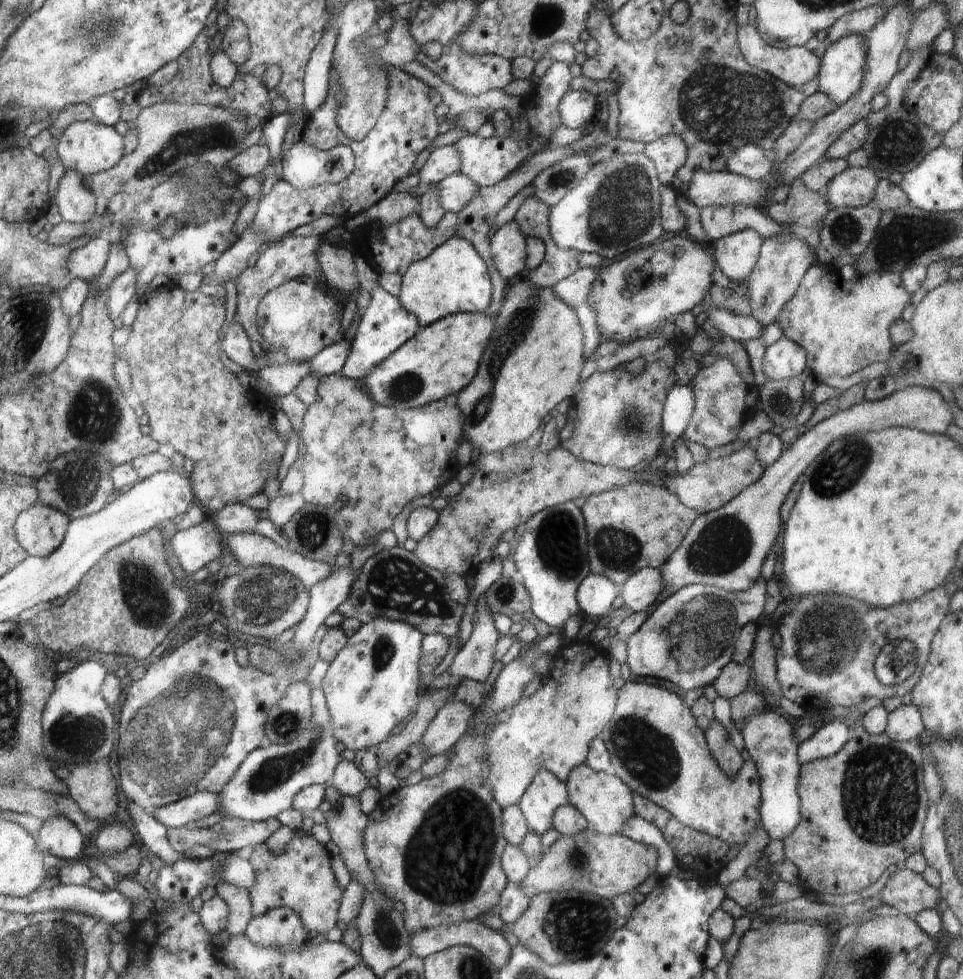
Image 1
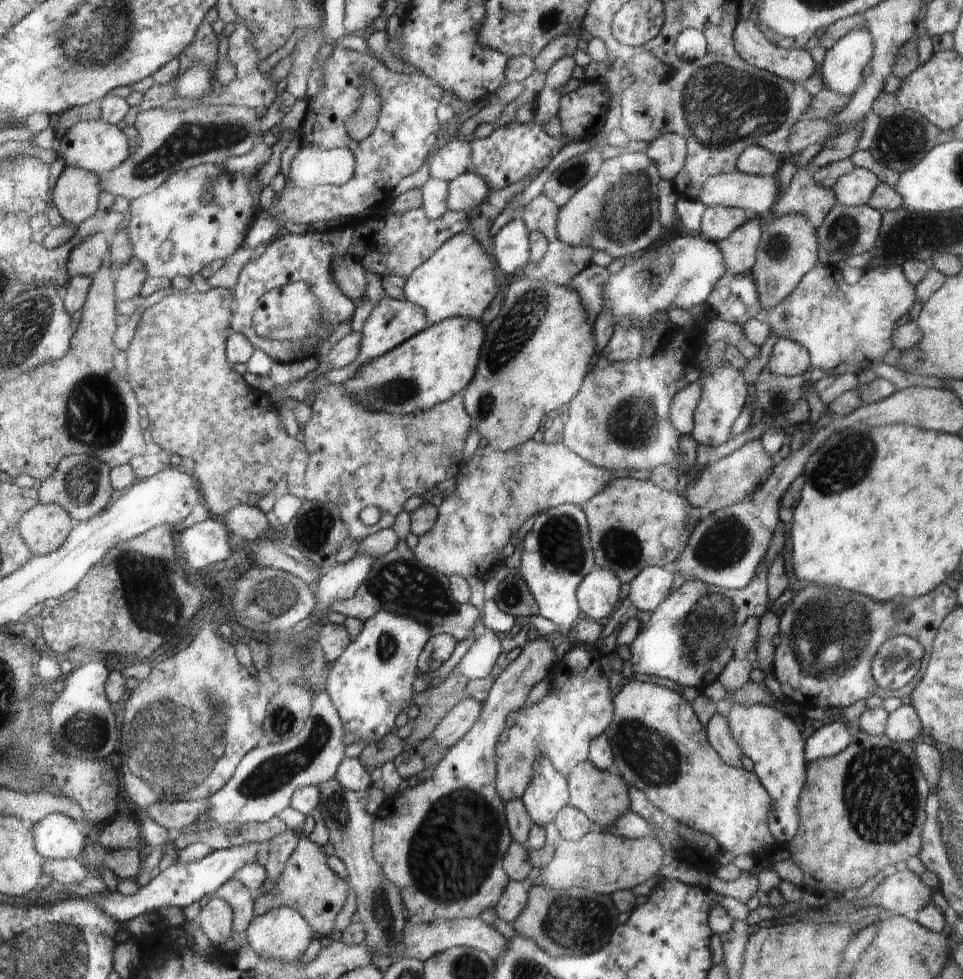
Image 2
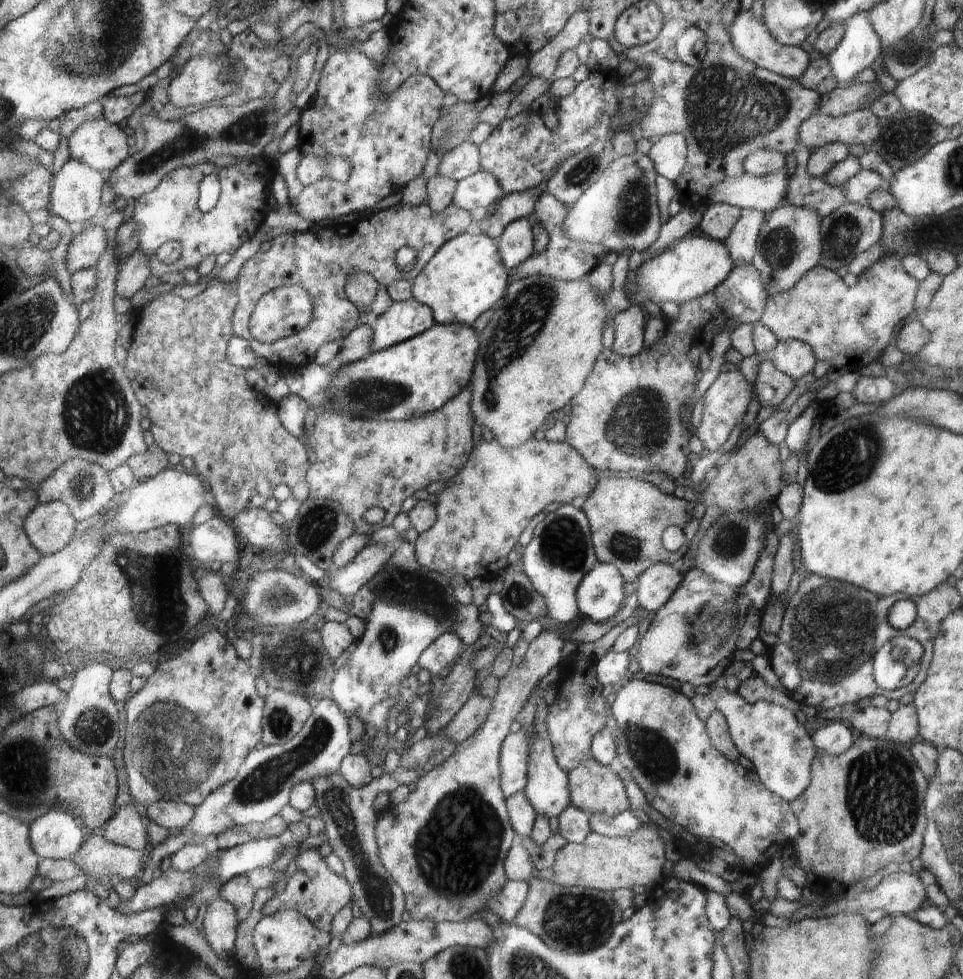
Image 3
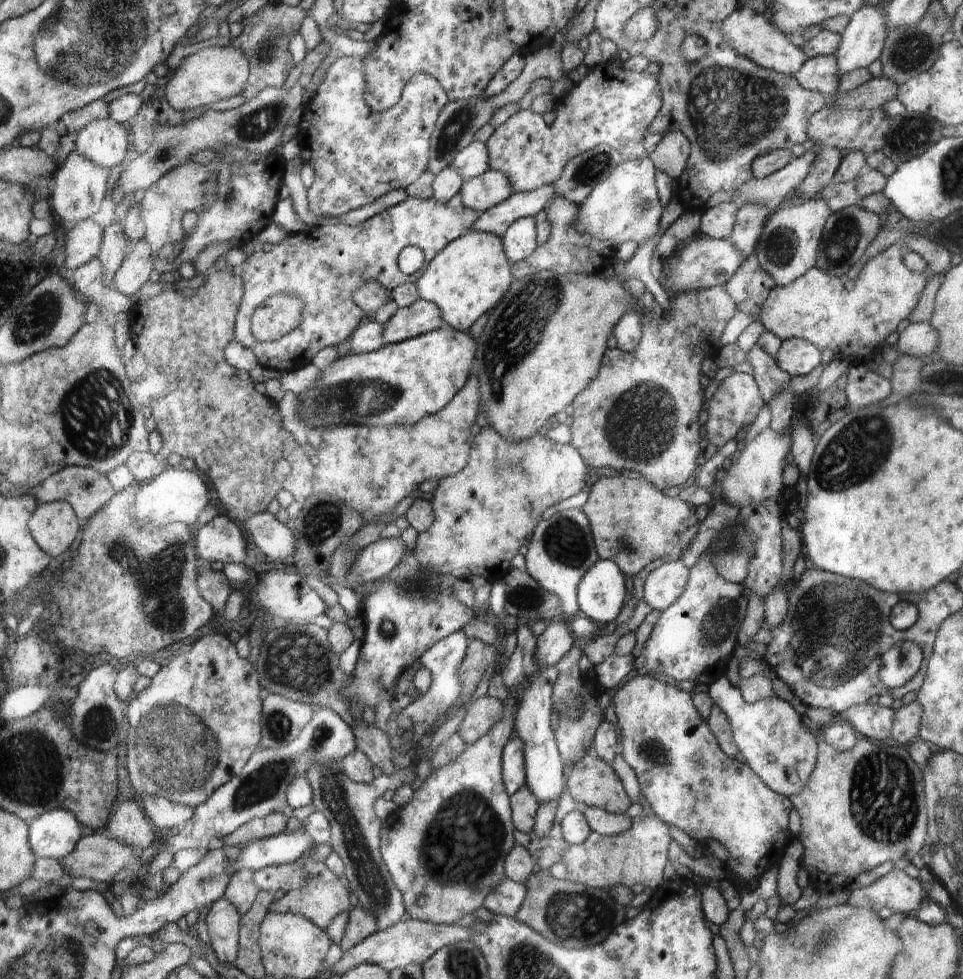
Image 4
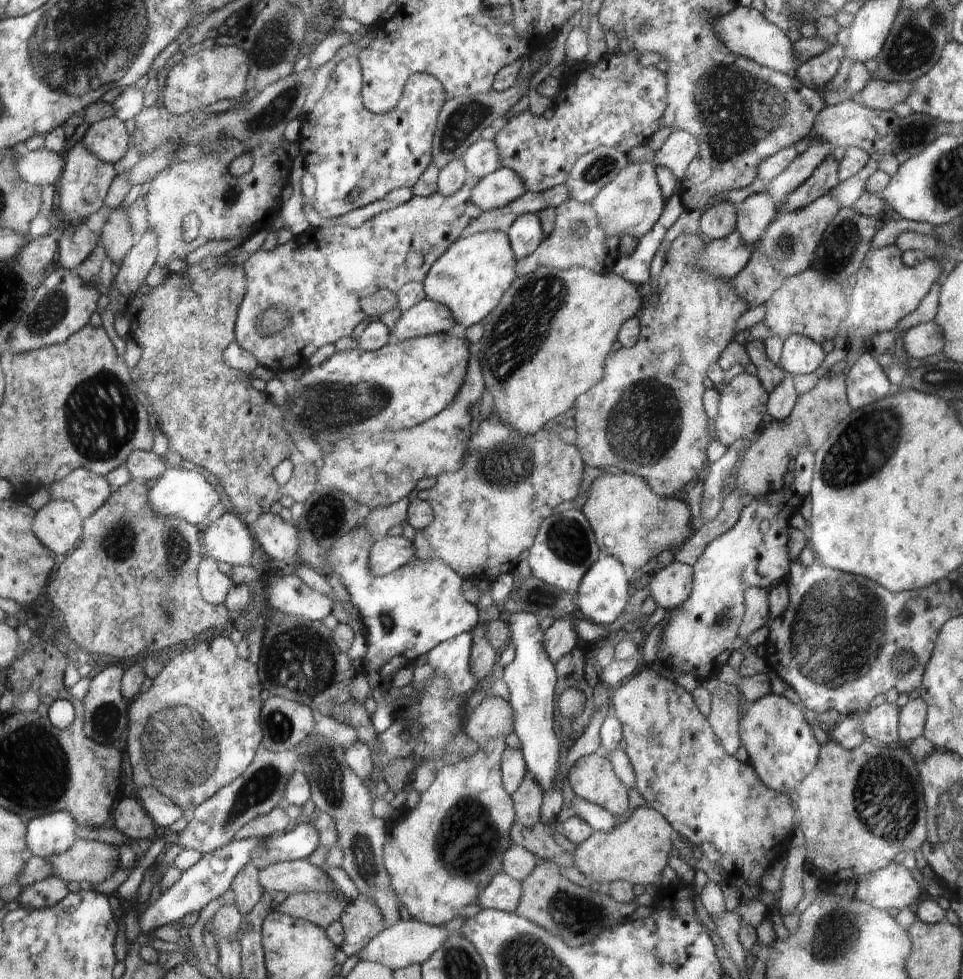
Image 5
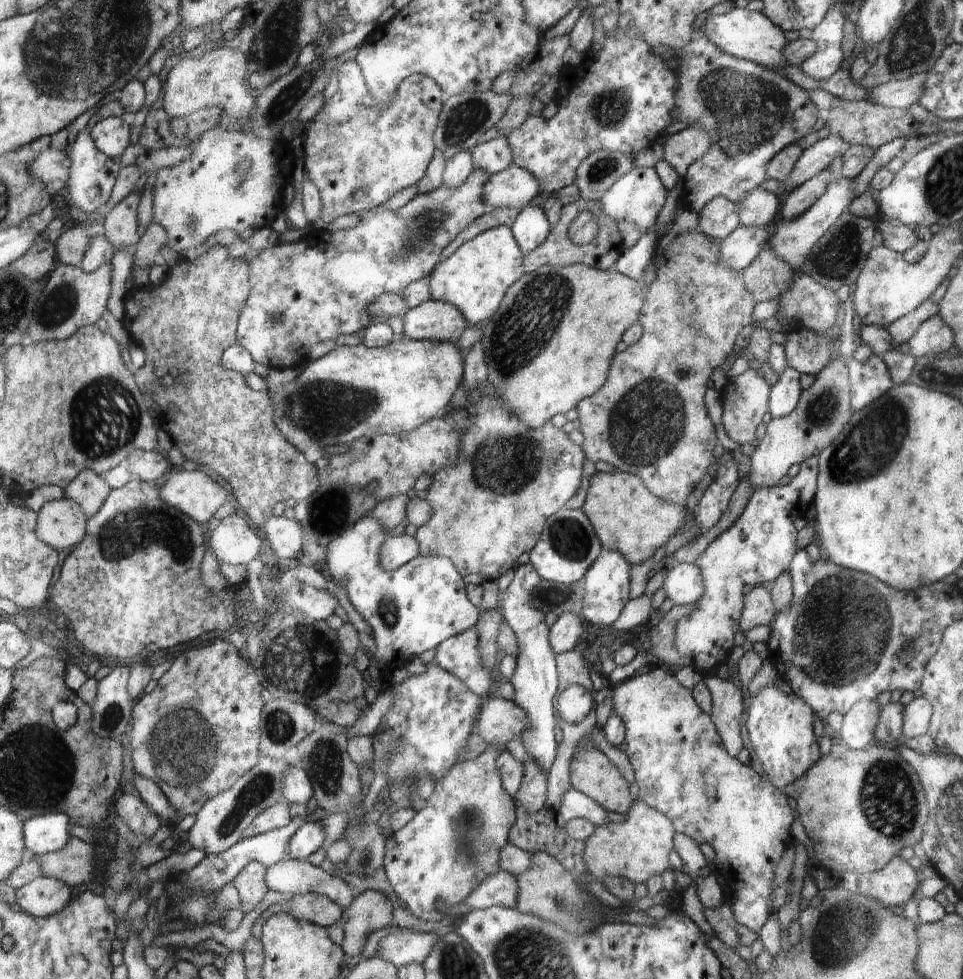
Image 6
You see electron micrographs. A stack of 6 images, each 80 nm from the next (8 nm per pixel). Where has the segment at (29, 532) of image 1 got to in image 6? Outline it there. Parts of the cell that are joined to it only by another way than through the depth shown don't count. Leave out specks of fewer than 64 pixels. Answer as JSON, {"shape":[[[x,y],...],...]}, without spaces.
{"shape":[[[72,499],[51,500],[40,509],[40,540],[57,551],[77,546],[84,540],[84,511]]]}

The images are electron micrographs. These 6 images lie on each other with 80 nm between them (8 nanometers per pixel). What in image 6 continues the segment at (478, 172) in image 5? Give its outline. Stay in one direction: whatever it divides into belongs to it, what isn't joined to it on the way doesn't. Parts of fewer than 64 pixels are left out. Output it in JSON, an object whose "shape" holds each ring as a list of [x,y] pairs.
{"shape":[[[504,136],[488,142],[480,141],[471,151],[471,155],[476,169],[488,171],[492,175],[514,164],[514,150]]]}

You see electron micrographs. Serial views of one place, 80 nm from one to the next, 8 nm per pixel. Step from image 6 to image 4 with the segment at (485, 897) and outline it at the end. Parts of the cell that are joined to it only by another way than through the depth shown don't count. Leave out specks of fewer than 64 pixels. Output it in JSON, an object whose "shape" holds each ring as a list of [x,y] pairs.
{"shape":[[[502,879],[486,898],[484,906],[494,915],[515,917],[527,896],[525,883]]]}

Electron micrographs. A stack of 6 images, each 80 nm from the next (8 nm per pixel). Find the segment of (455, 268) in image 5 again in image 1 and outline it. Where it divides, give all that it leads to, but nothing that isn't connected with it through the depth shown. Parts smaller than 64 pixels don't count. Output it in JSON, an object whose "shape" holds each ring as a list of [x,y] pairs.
{"shape":[[[452,237],[430,256],[412,263],[401,277],[399,301],[419,317],[422,327],[454,312],[482,312],[491,304],[492,284],[484,260],[475,245],[462,237]]]}

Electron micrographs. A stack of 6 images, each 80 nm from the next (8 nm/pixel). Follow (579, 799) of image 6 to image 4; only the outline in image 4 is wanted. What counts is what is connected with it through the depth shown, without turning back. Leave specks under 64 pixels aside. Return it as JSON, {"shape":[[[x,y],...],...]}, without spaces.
{"shape":[[[577,803],[576,810],[580,811],[588,821],[592,831],[601,835],[616,835],[625,831],[631,825],[631,818],[627,815],[615,815],[595,806]]]}

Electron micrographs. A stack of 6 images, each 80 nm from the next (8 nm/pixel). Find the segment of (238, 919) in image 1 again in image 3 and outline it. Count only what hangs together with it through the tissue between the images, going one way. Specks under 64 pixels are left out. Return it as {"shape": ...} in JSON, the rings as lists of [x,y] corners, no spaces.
{"shape":[[[236,875],[224,882],[219,890],[219,896],[235,906],[237,919],[240,922],[250,914],[255,891],[246,875]]]}

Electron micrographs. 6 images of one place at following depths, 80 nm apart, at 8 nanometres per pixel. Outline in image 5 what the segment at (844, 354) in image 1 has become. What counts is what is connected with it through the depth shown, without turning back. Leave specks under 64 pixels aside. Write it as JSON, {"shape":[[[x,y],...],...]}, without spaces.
{"shape":[[[896,245],[871,247],[856,274],[857,282],[850,296],[846,296],[842,284],[828,280],[808,267],[783,280],[772,293],[764,304],[763,324],[781,339],[796,333],[820,344],[833,340],[837,345],[846,345],[851,340],[848,332],[854,331],[867,342],[872,333],[892,331],[900,319],[914,312],[932,285],[942,279],[942,261],[936,257],[925,257],[920,264],[909,267],[904,264],[902,252]]]}

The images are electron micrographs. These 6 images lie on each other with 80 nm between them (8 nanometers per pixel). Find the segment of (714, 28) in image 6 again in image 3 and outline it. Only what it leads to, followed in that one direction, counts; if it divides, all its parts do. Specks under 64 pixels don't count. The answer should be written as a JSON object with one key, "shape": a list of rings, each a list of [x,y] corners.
{"shape":[[[745,10],[736,15],[734,23],[730,26],[731,43],[746,60],[763,69],[775,72],[776,74],[799,80],[810,64],[809,50],[806,46],[785,45],[779,43],[768,30],[763,20],[759,20],[752,11]]]}

